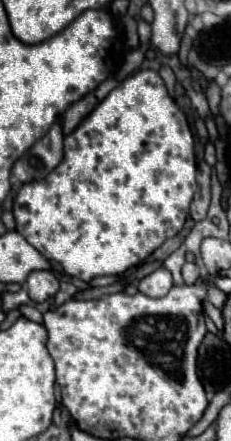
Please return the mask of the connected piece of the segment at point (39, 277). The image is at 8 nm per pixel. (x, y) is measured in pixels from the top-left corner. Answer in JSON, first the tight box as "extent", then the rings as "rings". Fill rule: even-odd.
{"extent":[25,270,59,302],"rings":[[[35,270],[29,274],[25,288],[29,292],[29,298],[33,302],[45,302],[47,298],[55,296],[59,290],[59,280],[53,272],[45,272],[45,270]]]}

